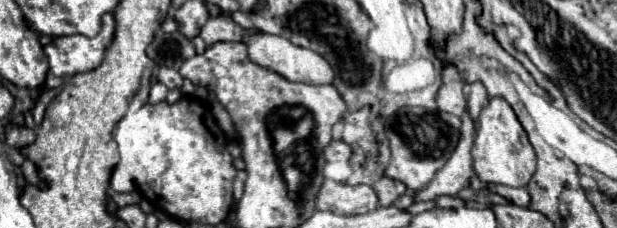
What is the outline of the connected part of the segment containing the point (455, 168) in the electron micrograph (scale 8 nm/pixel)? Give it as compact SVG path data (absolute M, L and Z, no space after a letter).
M468 110L460 116L462 126L460 126L460 140L456 150L452 152L452 156L448 158L448 162L436 172L436 176L432 178L432 182L418 190L414 194L414 200L434 200L436 196L454 196L458 194L458 190L466 188L472 176L472 156L470 156L470 148L474 142L474 122L468 114Z

